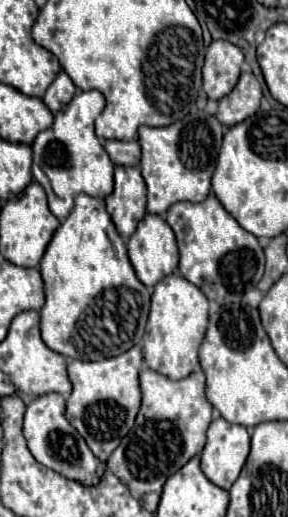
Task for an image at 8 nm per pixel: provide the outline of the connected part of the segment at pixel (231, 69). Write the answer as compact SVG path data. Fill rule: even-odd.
M213 41L205 53L203 65L203 91L209 99L219 101L237 83L241 73L243 53L233 43Z

